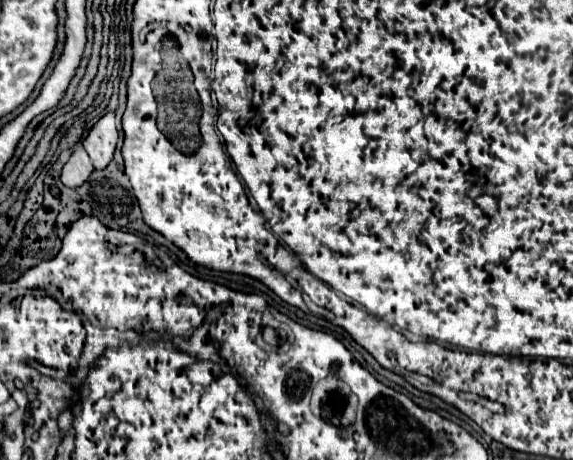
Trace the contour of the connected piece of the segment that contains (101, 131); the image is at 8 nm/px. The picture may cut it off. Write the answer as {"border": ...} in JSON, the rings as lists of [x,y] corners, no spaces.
{"border":[[[108,111],[86,133],[86,137],[82,139],[82,147],[90,155],[94,167],[96,169],[104,169],[110,163],[112,155],[114,155],[116,141],[118,141],[118,133],[116,133],[116,123],[114,123],[114,113]]]}

